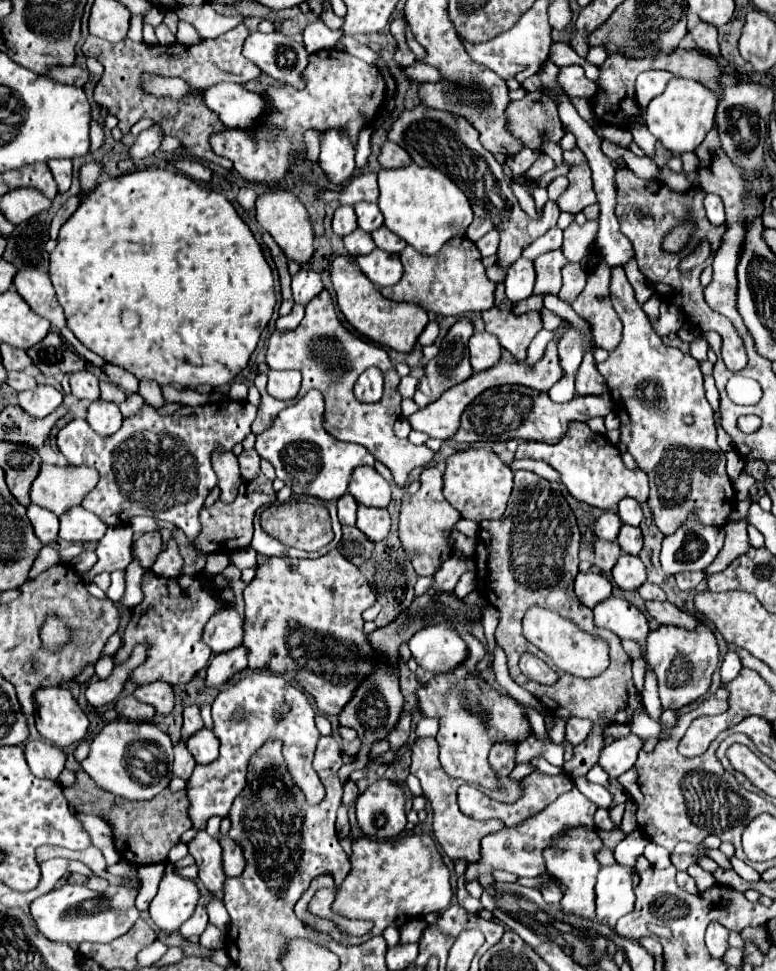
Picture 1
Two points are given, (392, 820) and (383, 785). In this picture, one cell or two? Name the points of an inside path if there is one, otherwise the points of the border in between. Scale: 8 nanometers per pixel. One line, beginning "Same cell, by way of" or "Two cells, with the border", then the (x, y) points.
Same cell, by way of (393, 819)

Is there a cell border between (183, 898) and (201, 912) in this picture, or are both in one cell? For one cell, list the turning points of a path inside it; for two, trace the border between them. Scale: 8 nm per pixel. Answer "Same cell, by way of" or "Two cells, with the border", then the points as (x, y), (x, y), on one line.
Two cells, with the border (178, 931), (181, 928), (181, 925), (185, 921), (187, 921), (187, 919), (189, 919), (191, 915), (193, 915), (196, 906), (198, 906)

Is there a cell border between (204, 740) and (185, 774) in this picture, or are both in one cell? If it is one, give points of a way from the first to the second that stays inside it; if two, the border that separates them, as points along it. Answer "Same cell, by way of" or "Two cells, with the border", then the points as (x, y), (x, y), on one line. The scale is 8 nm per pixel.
Two cells, with the border (184, 739), (185, 745), (187, 746), (189, 753), (191, 753), (191, 755), (193, 756), (193, 759), (195, 759), (196, 764)

